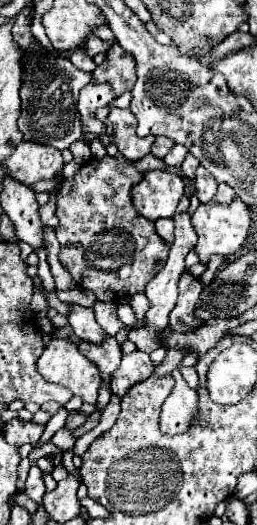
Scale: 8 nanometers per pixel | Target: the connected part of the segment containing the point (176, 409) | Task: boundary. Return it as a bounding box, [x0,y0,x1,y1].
[160,369,198,434]

